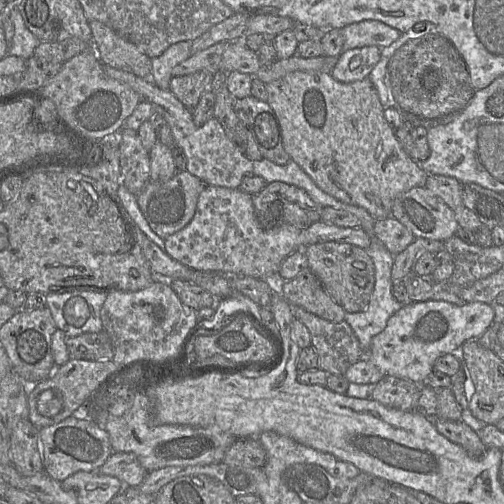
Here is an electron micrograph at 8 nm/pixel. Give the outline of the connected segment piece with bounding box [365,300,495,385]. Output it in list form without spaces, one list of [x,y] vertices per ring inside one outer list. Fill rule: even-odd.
[[[445,301],[411,302],[393,314],[385,329],[373,337],[365,357],[384,376],[425,384],[435,361],[442,355],[458,353],[468,340],[478,339],[490,327],[495,312],[484,302],[466,302],[457,306]]]

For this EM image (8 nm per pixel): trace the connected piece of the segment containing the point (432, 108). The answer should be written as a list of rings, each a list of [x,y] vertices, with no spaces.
[[[426,33],[423,36],[405,42],[395,51],[395,53],[389,59],[386,73],[389,76],[389,80],[391,83],[391,95],[396,102],[396,107],[403,111],[403,121],[410,121],[415,128],[418,126],[422,126],[425,129],[429,130],[436,126],[450,123],[456,118],[456,115],[459,114],[459,112],[462,111],[469,104],[474,95],[474,92],[476,91],[471,84],[468,67],[464,59],[459,54],[452,42],[440,33]]]

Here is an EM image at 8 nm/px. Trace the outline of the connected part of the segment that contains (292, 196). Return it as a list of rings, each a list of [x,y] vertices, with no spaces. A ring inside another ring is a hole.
[[[271,182],[253,195],[255,215],[266,230],[282,225],[305,229],[321,220],[323,206],[303,190],[284,182]]]

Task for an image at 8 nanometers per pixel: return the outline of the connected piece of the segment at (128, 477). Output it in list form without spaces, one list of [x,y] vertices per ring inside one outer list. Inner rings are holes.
[[[113,452],[99,472],[117,477],[125,487],[140,485],[149,473],[141,466],[135,454],[130,452]]]

